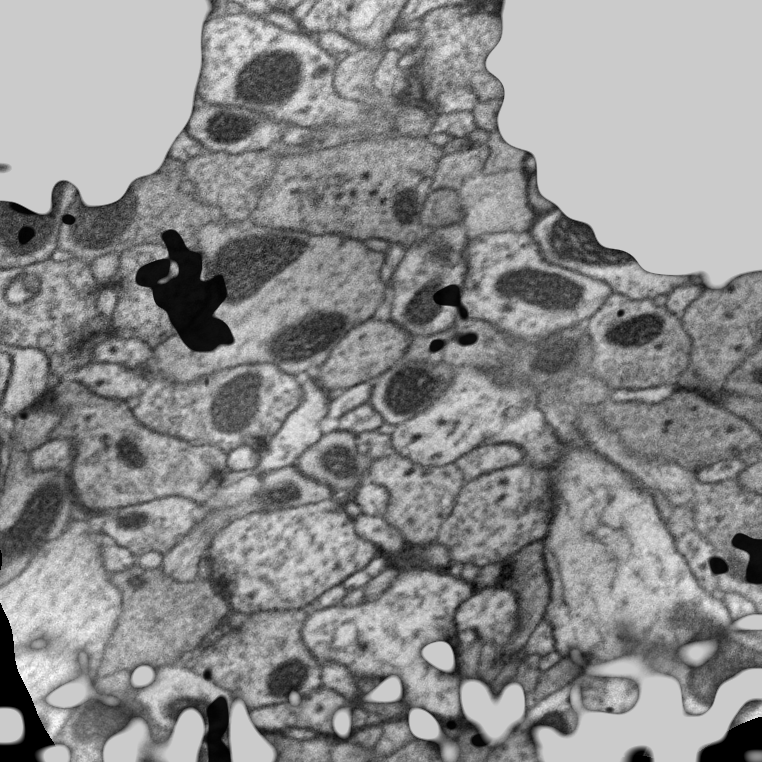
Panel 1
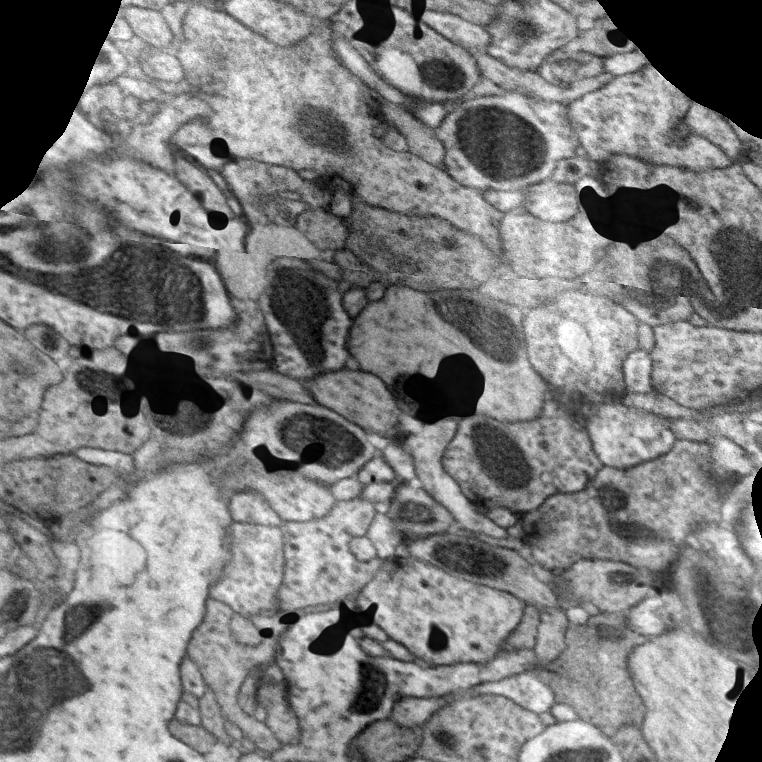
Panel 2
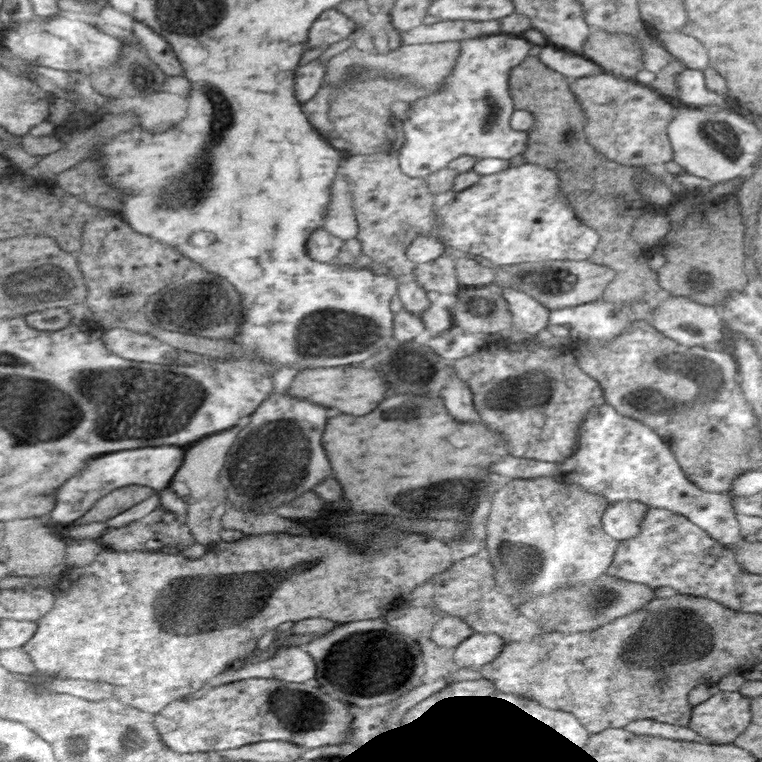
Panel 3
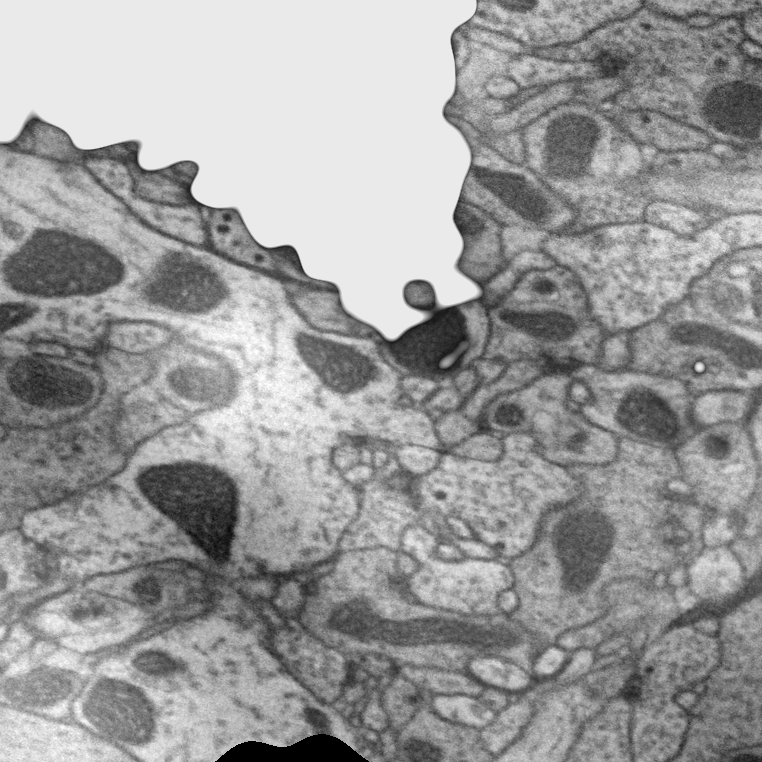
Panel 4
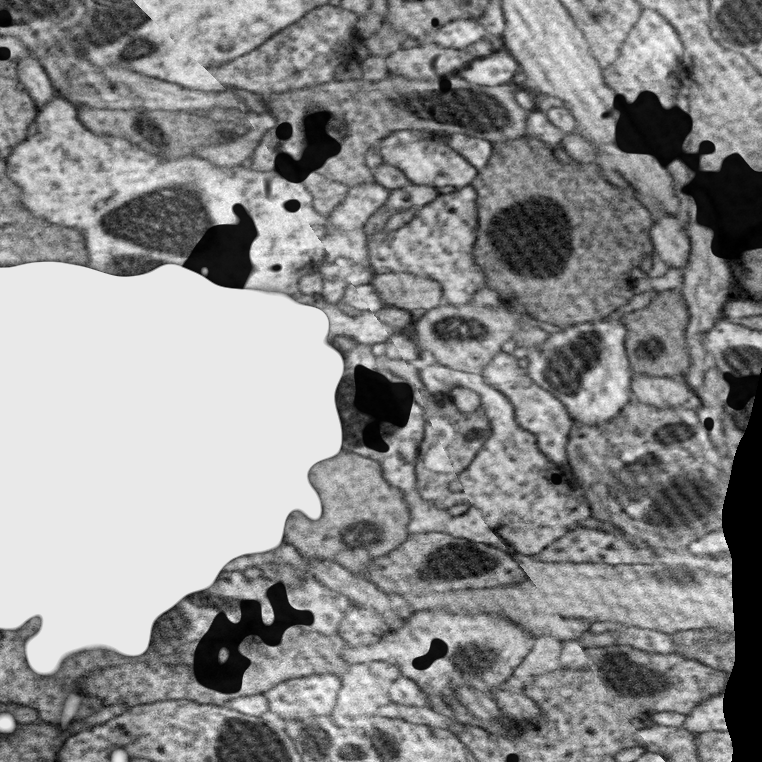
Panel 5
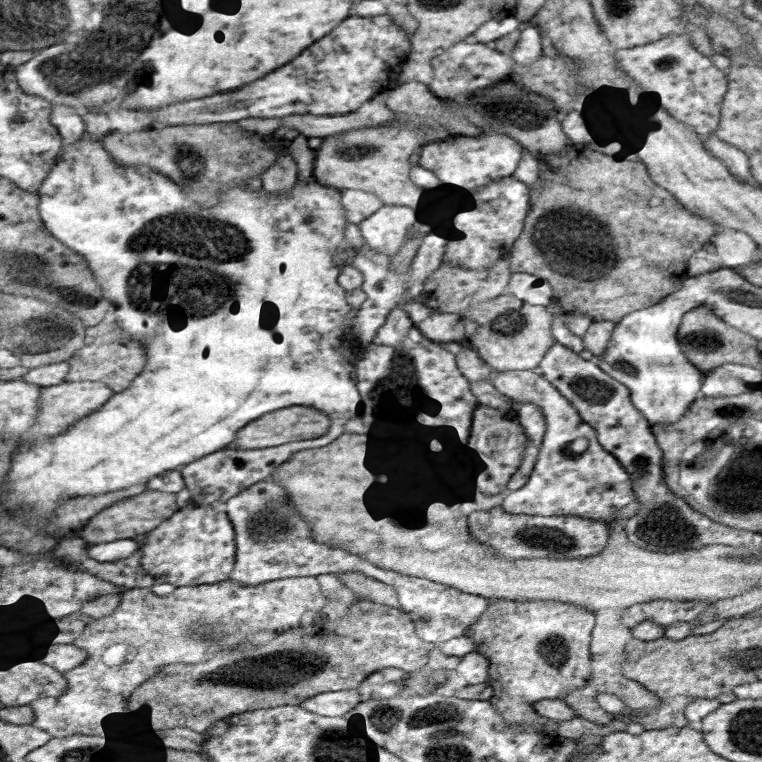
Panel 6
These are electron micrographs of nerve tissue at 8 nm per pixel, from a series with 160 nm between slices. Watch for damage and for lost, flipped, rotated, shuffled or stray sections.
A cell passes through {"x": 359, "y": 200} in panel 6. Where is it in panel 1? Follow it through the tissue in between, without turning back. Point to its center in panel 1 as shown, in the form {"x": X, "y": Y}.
{"x": 419, "y": 499}

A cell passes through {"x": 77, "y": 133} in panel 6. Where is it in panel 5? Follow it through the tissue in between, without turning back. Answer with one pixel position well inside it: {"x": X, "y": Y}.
{"x": 31, "y": 70}

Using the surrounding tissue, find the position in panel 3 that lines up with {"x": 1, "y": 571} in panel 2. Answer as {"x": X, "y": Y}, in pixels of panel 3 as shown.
{"x": 108, "y": 86}

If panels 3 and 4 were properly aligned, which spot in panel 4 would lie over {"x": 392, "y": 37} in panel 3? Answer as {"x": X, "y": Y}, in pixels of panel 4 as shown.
{"x": 383, "y": 671}

